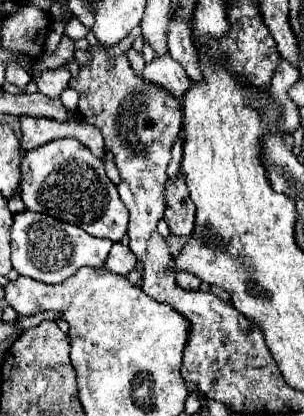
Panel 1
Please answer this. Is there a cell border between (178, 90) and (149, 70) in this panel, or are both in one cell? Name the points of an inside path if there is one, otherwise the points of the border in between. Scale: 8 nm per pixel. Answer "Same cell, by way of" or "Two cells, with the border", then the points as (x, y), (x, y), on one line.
Same cell, by way of (170, 74)

